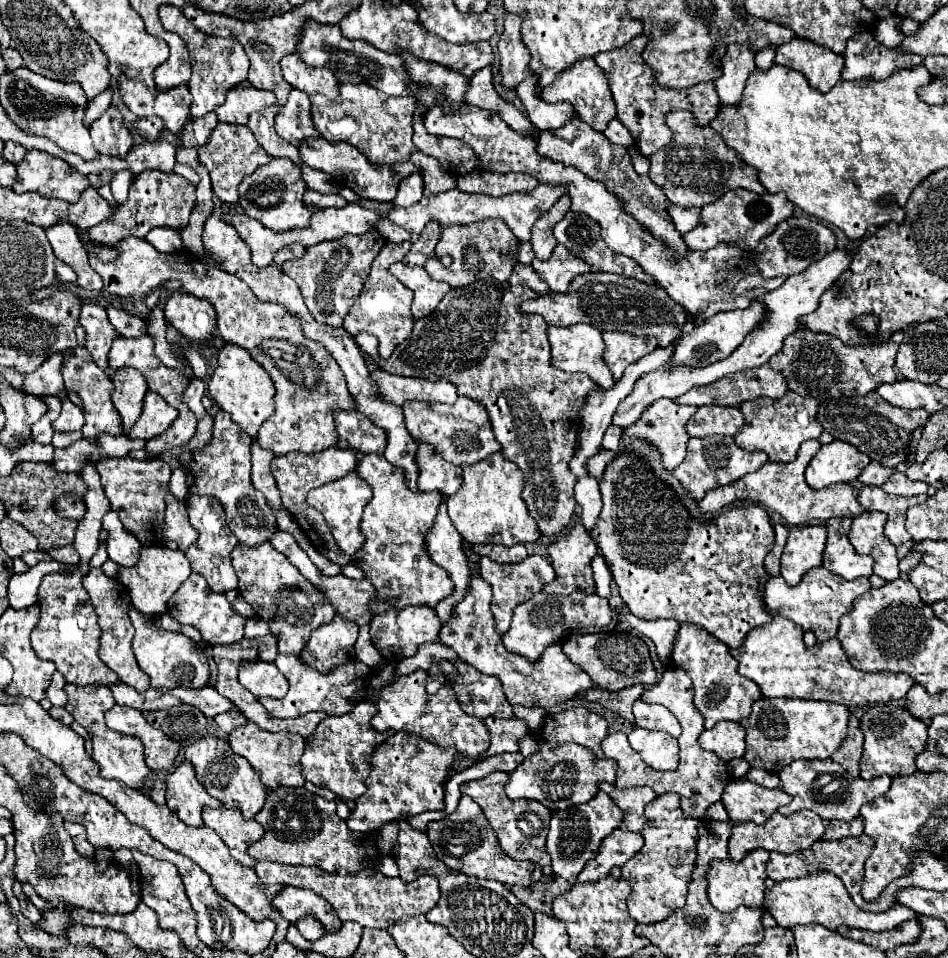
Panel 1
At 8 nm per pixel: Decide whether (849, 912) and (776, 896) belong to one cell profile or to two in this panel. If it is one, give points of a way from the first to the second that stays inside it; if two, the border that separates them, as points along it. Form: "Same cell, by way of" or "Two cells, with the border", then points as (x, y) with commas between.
Same cell, by way of (792, 900)

